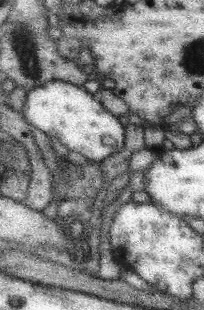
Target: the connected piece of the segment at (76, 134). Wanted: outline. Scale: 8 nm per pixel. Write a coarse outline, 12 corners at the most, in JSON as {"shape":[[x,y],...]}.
{"shape":[[81,86],[26,91],[24,121],[101,161],[124,147],[123,125]]}

